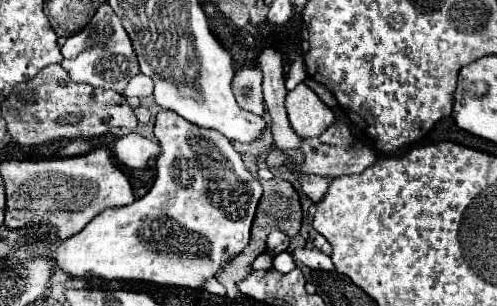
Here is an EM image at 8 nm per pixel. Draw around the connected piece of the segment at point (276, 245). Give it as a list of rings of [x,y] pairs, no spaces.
[[[273,230],[269,236],[267,236],[267,254],[275,256],[283,250],[289,250],[289,236],[281,230]]]

